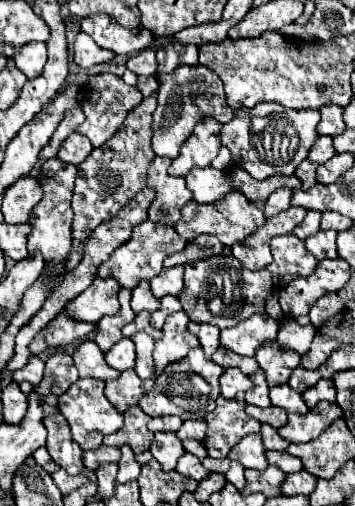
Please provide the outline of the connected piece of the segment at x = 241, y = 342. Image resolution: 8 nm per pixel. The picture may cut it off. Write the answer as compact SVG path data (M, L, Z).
M251 316L251 320L243 320L235 328L221 330L220 343L241 356L255 356L255 350L265 340L276 340L279 322L271 316Z

